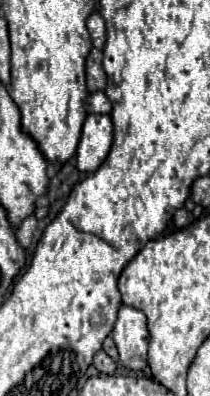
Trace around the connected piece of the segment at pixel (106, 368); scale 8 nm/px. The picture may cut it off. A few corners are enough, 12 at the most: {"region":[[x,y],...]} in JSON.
{"region":[[102,350],[94,356],[94,366],[102,374],[116,372],[114,360]]}

